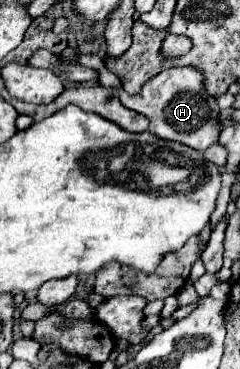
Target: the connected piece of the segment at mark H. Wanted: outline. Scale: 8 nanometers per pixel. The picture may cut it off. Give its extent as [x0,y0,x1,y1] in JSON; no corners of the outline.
[77,54,221,152]

